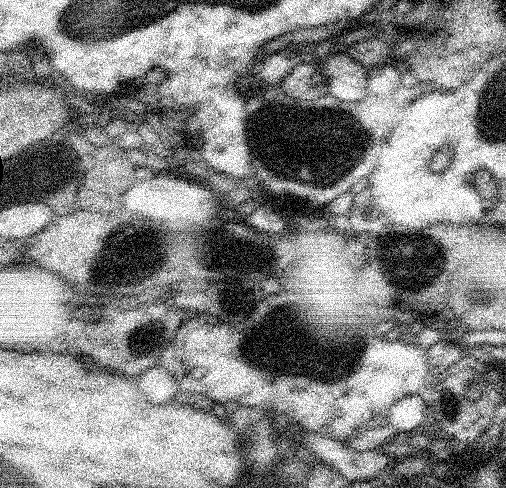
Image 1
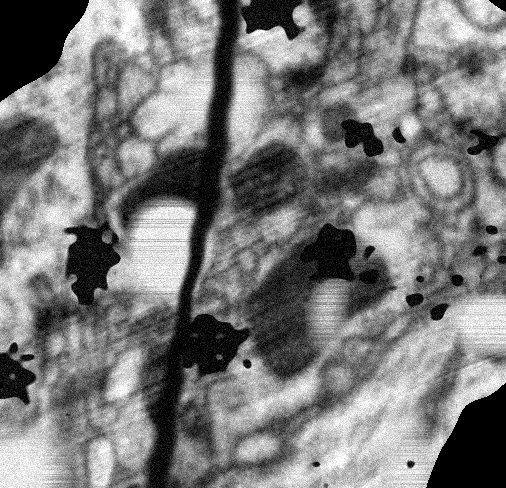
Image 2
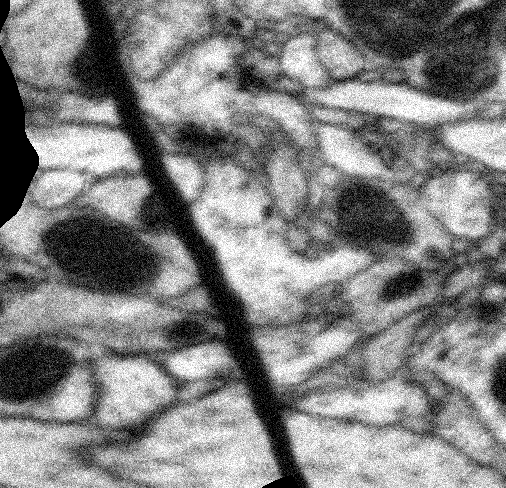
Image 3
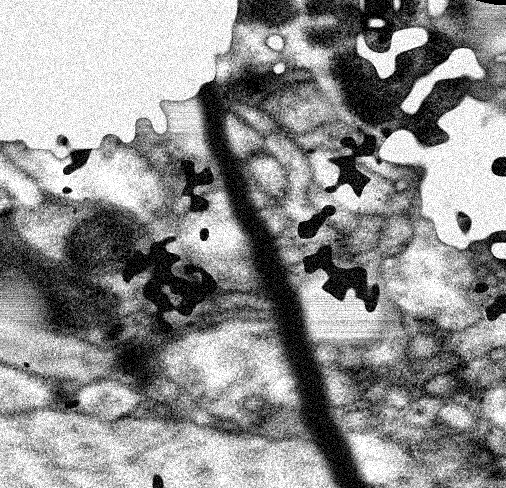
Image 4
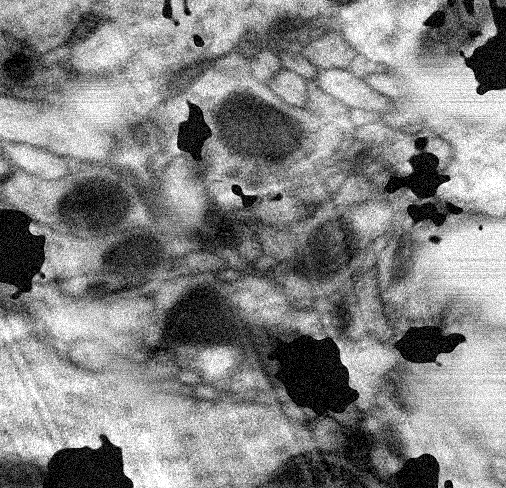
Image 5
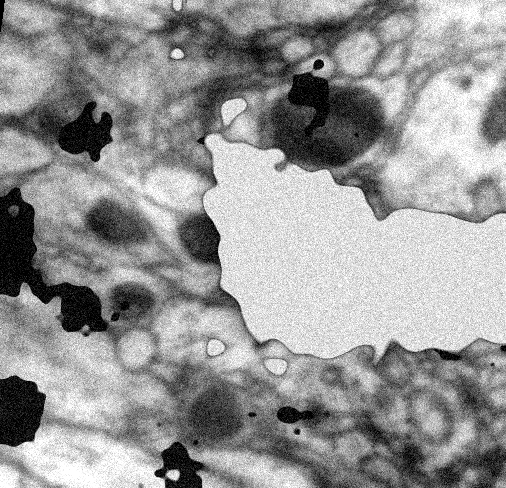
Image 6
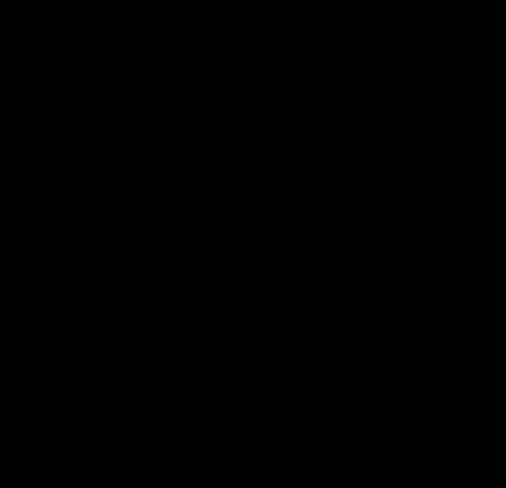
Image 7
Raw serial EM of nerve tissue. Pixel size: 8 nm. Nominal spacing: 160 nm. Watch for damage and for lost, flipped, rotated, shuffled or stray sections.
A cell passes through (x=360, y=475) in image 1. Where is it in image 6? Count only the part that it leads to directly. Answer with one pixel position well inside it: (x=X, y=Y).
(x=354, y=448)

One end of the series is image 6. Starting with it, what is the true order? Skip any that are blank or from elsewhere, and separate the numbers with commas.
6, 1, 2, 5, 4, 3

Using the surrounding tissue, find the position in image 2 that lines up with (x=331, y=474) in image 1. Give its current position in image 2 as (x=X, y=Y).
(x=443, y=341)

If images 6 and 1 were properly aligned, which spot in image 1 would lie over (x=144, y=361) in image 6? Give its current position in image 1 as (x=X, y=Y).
(x=172, y=403)

